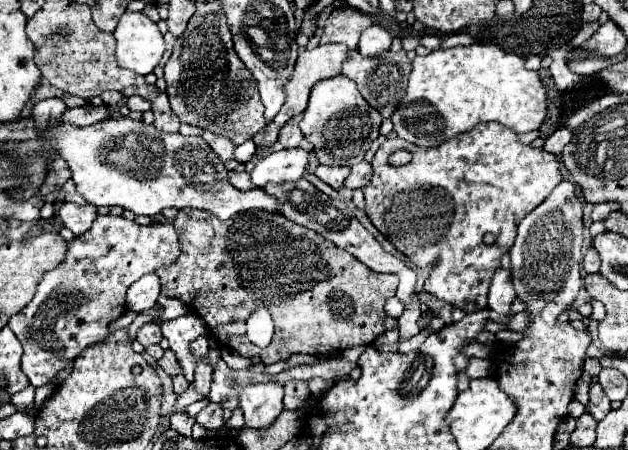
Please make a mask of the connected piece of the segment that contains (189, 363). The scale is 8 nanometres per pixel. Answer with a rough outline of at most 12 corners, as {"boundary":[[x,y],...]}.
{"boundary":[[193,313],[159,321],[185,379],[193,381],[189,343],[207,333]]}

